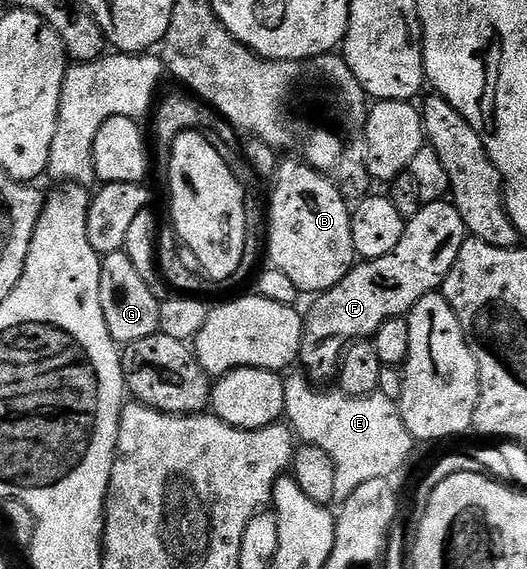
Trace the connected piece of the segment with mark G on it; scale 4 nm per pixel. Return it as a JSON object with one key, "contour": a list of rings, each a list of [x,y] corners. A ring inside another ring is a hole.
{"contour":[[[124,250],[116,251],[102,258],[99,293],[107,329],[118,345],[143,341],[143,337],[158,334],[159,309],[161,308],[159,296],[150,289],[147,281],[143,281],[143,277],[139,277],[135,265],[131,265],[131,257],[127,257]]]}

